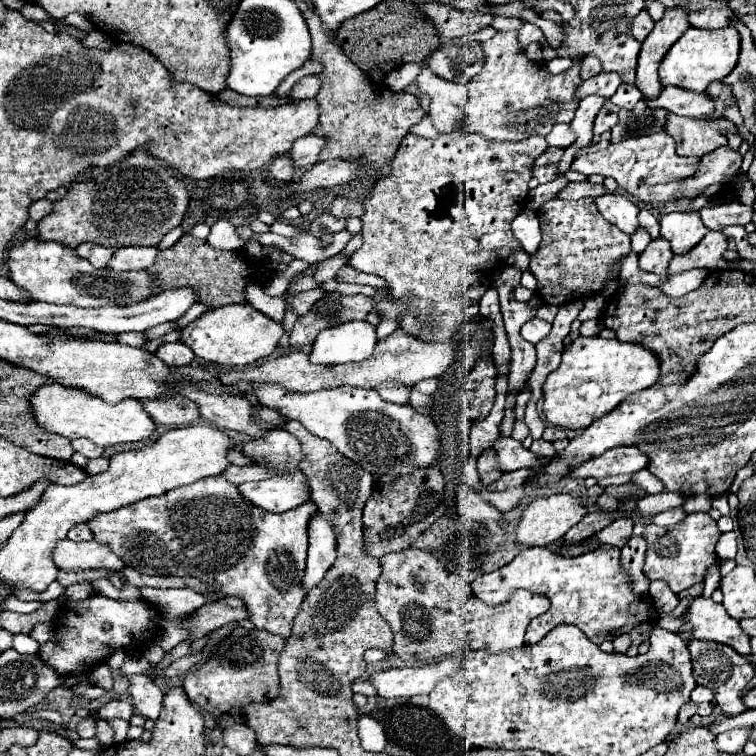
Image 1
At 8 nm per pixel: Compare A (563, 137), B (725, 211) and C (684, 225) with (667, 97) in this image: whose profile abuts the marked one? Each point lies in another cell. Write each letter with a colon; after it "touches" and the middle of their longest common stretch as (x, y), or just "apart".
A: apart
B: apart
C: apart

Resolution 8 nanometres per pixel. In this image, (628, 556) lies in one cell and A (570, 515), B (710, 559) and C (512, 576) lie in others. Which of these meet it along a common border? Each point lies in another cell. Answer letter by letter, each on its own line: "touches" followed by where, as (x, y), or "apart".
A: apart
B: touches (645, 554)
C: touches (629, 575)

